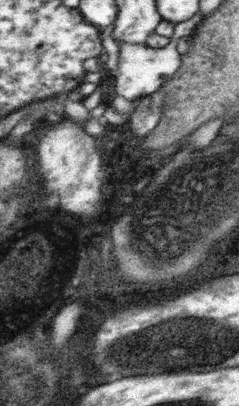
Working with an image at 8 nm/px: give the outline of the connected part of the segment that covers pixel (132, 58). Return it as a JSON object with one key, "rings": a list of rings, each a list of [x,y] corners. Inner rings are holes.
{"rings":[[[193,16],[193,20],[186,20],[173,25],[173,34],[169,42],[163,48],[149,48],[145,44],[127,44],[127,42],[117,42],[119,54],[117,58],[117,72],[114,75],[115,94],[123,96],[125,100],[141,98],[158,91],[161,84],[179,68],[181,60],[176,51],[176,42],[180,37],[192,34],[195,25],[201,20],[202,16]]]}

